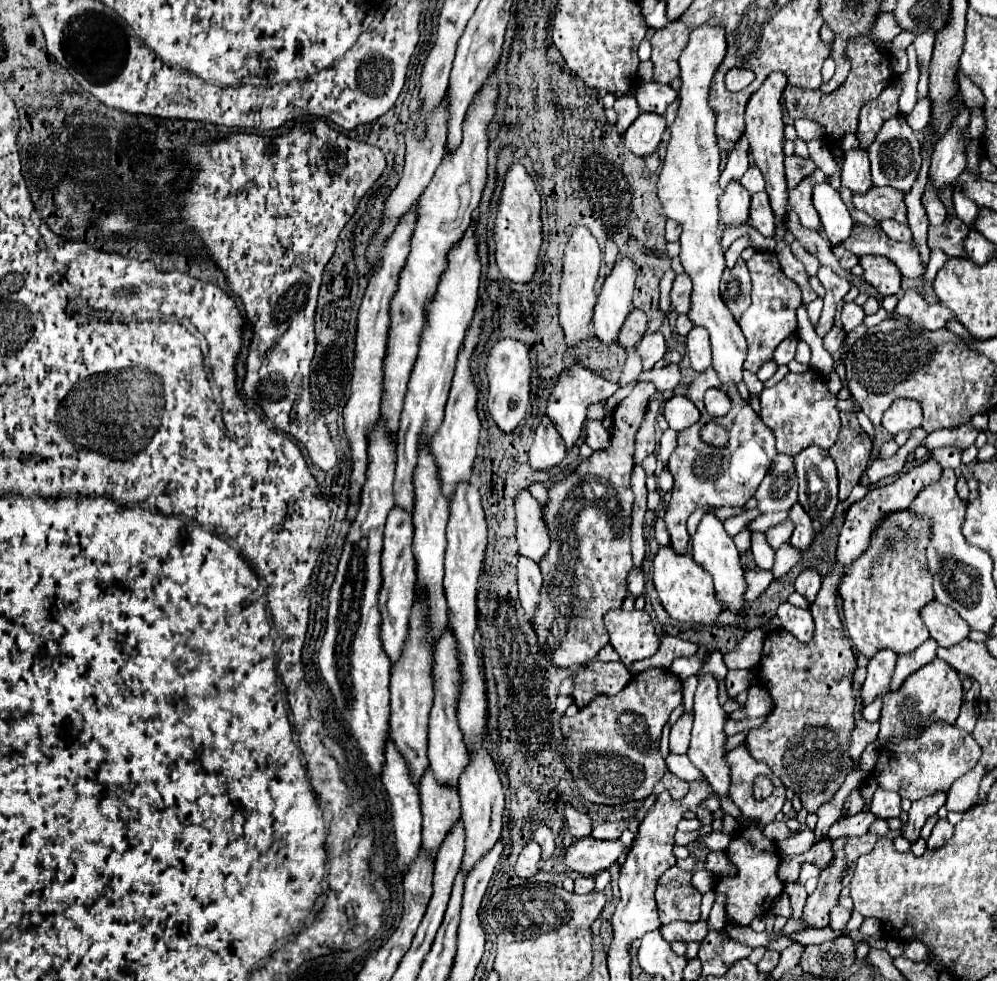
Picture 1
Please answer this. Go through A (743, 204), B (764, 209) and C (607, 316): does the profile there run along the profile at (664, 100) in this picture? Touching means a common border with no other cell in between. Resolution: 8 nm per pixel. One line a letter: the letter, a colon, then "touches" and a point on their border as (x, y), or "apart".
A: apart
B: apart
C: apart

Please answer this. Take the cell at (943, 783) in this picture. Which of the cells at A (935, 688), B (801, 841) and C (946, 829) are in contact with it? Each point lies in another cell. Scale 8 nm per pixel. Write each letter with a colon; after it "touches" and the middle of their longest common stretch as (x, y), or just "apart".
A: touches (922, 731)
B: apart
C: apart

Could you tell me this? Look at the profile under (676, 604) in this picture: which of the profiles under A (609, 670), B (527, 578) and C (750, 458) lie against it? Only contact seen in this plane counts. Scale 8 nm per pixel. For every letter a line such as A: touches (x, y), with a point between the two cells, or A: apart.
A: apart
B: apart
C: touches (675, 551)

